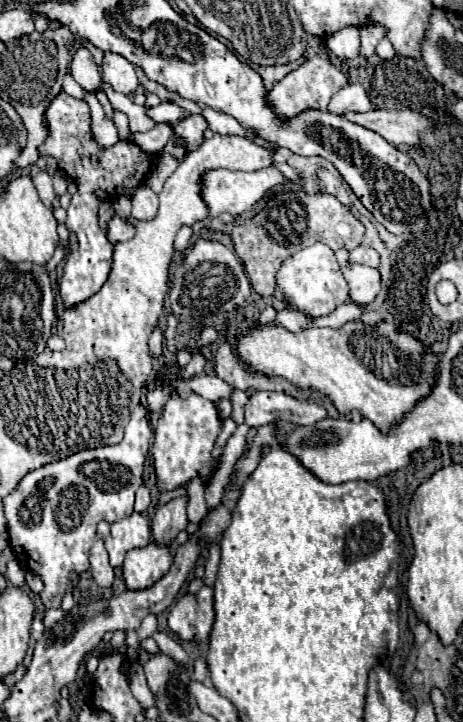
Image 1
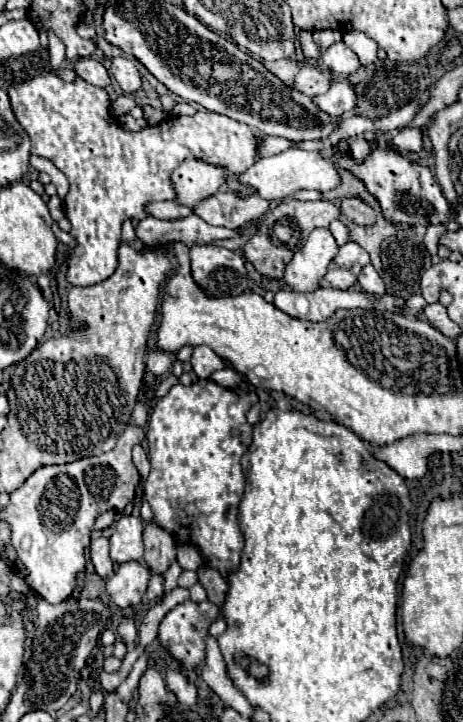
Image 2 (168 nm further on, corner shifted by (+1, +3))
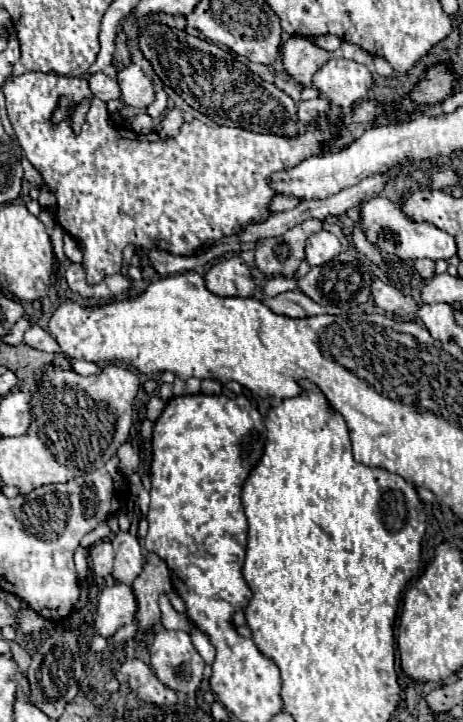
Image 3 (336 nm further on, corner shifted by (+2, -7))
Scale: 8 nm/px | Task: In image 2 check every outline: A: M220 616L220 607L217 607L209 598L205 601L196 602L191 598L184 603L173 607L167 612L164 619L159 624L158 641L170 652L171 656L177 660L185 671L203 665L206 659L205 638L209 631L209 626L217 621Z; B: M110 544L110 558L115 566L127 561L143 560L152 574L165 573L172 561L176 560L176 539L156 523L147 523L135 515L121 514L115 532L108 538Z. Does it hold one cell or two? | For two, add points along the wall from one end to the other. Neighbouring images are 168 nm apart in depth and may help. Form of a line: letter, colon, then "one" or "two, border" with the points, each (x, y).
A: one
B: two, border (144, 524), (141, 535), (143, 541), (142, 559)

